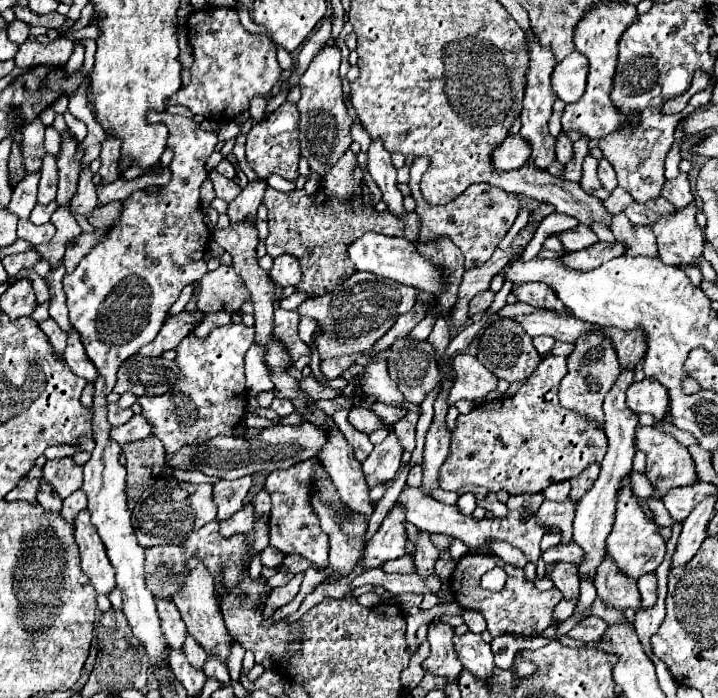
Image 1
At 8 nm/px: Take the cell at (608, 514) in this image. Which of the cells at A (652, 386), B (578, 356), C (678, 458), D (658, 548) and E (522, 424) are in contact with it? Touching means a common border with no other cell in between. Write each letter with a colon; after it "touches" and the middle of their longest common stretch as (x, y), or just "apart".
A: touches (626, 402)
B: touches (606, 394)
C: touches (635, 436)
D: touches (614, 512)
E: touches (607, 443)

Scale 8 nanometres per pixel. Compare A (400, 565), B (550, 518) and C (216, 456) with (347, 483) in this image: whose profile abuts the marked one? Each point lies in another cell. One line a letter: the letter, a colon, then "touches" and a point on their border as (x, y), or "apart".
A: apart
B: apart
C: touches (323, 445)

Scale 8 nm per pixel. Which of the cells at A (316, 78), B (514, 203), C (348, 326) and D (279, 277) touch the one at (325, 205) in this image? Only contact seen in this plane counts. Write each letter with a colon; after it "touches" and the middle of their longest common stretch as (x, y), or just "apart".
A: touches (335, 163)
B: touches (420, 223)
C: touches (335, 287)
D: touches (298, 263)

